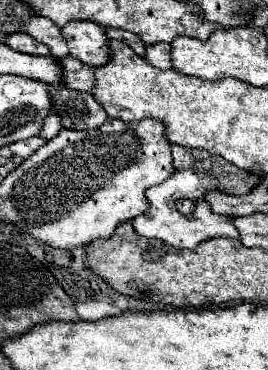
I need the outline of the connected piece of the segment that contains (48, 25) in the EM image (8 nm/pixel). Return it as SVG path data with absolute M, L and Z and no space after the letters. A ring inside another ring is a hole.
M38 16L38 18L28 20L24 32L30 34L30 36L34 36L36 40L44 42L46 46L50 46L54 58L56 58L56 56L58 56L58 58L66 58L66 56L68 56L66 40L62 40L62 28L56 26L50 18Z

